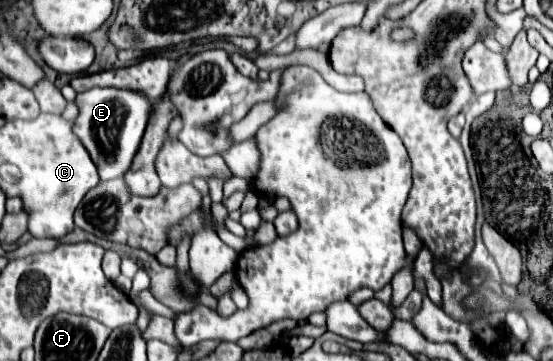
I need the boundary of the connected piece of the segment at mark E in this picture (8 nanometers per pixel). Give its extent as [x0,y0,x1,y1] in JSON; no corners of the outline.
[74,88,150,180]

